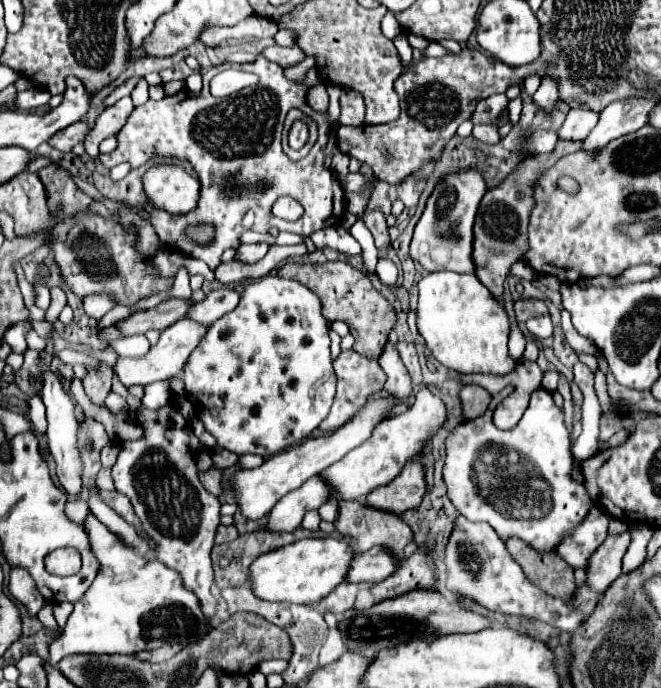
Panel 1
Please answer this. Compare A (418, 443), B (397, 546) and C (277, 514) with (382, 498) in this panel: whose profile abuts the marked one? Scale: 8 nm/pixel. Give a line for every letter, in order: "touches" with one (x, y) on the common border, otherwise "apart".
A: touches (393, 478)
B: touches (380, 508)
C: apart

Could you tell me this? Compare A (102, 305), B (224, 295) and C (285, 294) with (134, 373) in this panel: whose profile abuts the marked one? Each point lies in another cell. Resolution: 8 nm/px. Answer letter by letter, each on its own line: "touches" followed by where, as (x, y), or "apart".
A: apart
B: touches (197, 321)
C: touches (193, 350)

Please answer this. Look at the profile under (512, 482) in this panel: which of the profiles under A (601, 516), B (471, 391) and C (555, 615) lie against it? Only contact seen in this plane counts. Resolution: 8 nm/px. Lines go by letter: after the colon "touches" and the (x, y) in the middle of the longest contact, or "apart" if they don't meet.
A: touches (575, 528)
B: touches (478, 416)
C: touches (485, 523)

